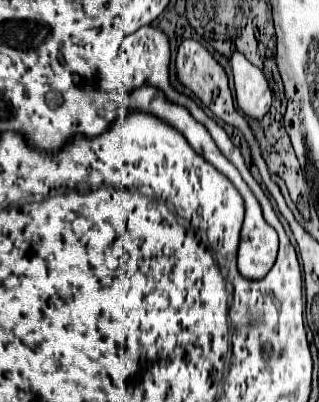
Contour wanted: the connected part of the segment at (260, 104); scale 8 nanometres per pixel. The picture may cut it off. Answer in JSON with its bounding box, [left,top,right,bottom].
[232,52,272,122]

